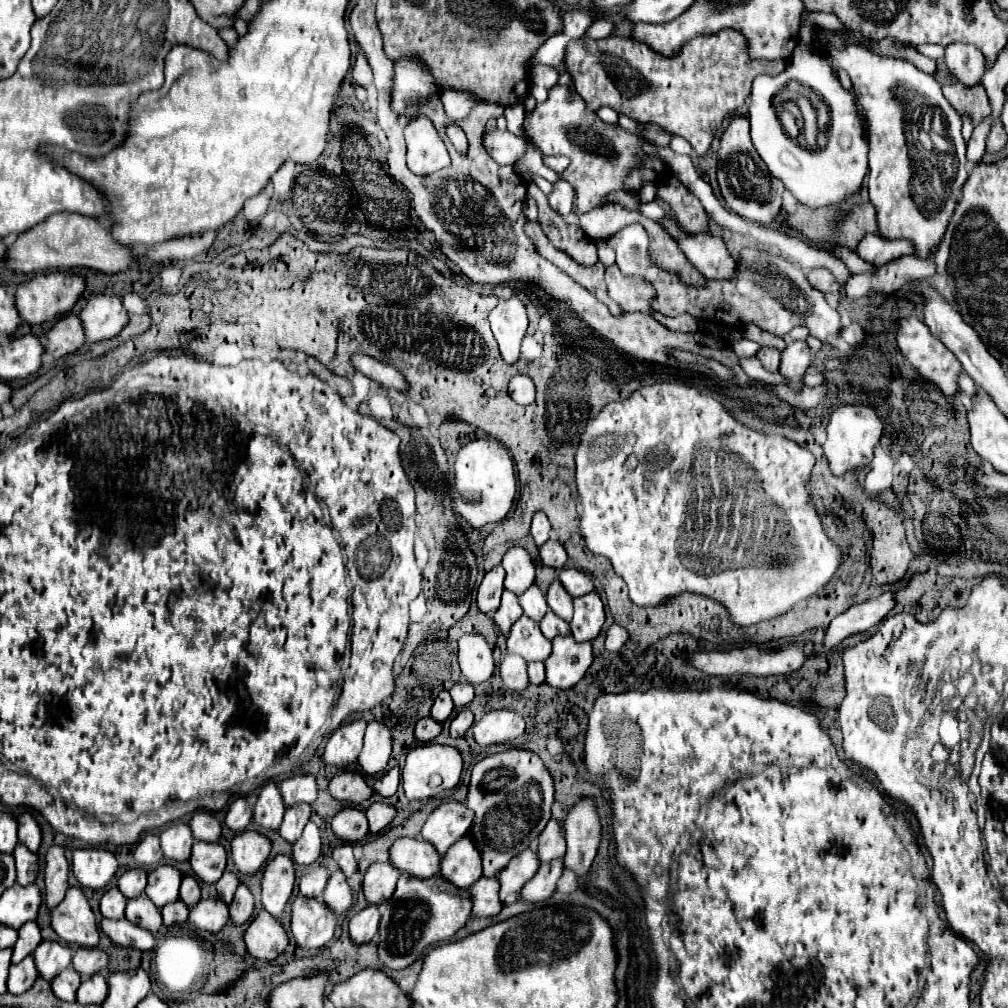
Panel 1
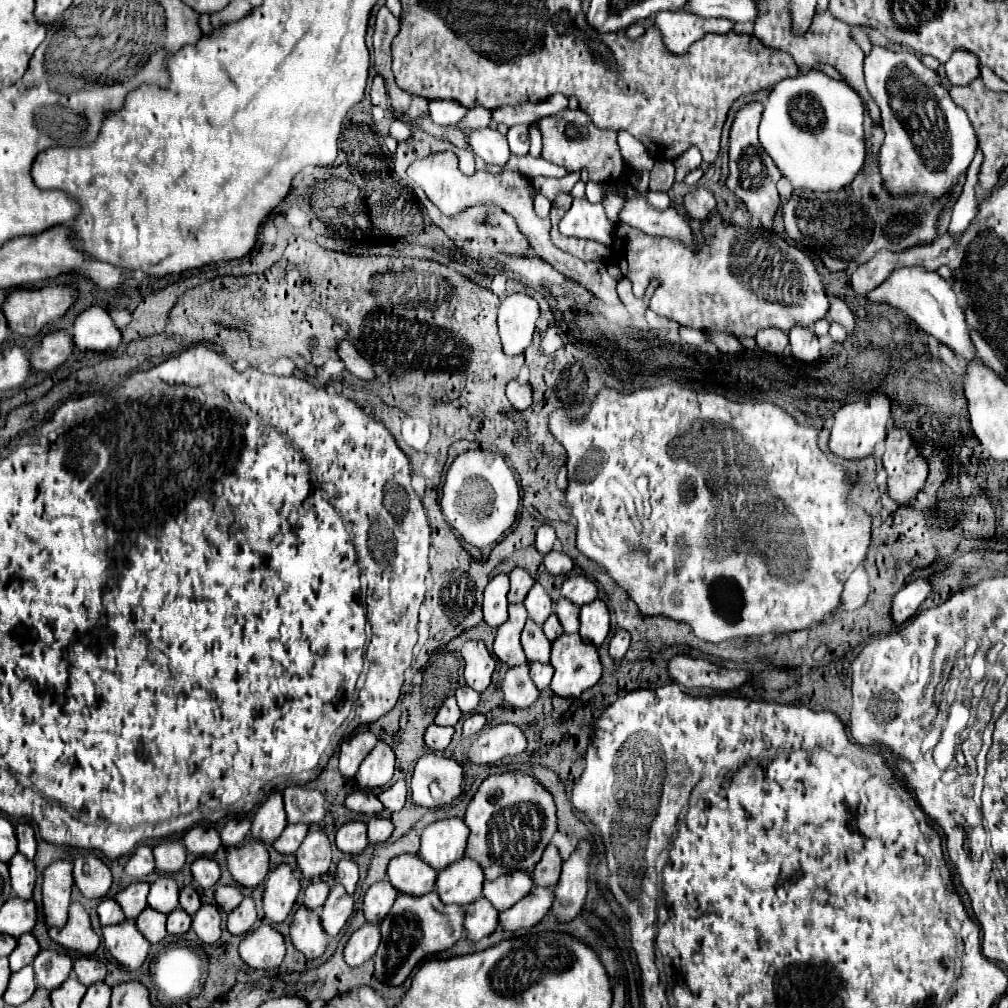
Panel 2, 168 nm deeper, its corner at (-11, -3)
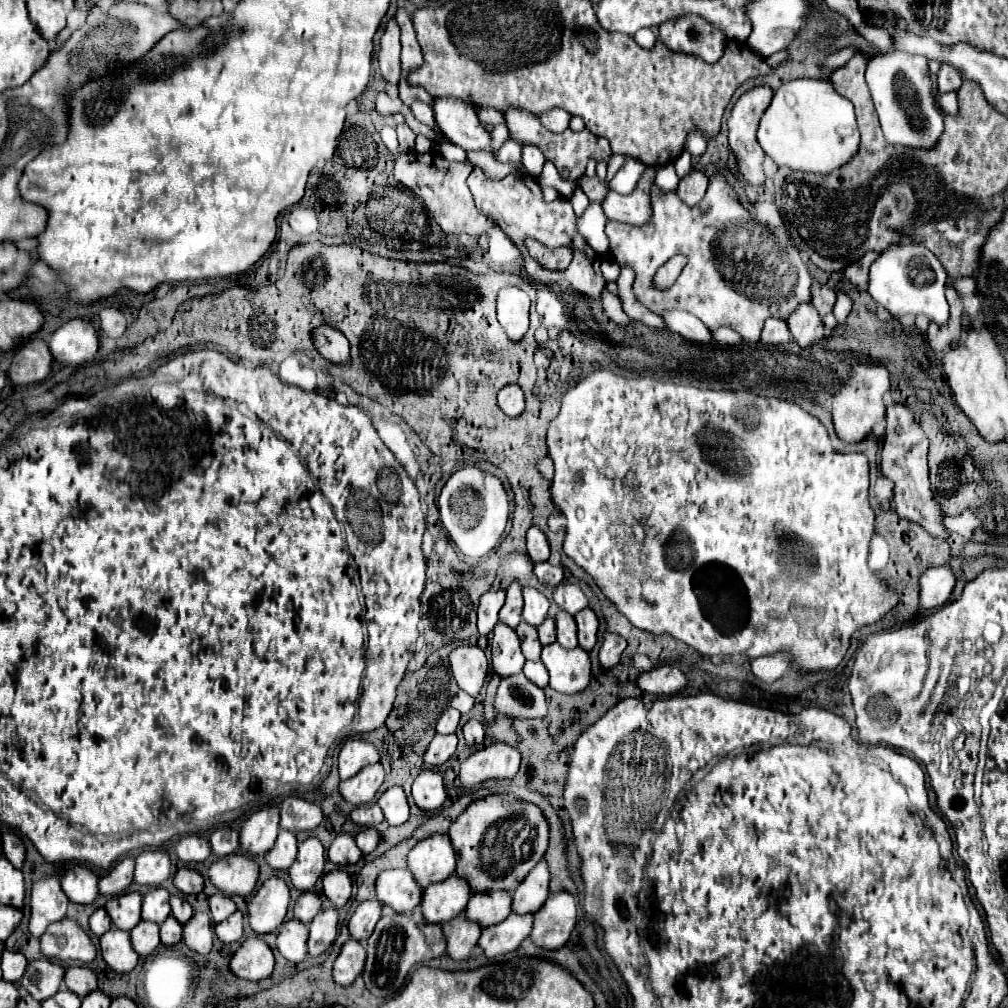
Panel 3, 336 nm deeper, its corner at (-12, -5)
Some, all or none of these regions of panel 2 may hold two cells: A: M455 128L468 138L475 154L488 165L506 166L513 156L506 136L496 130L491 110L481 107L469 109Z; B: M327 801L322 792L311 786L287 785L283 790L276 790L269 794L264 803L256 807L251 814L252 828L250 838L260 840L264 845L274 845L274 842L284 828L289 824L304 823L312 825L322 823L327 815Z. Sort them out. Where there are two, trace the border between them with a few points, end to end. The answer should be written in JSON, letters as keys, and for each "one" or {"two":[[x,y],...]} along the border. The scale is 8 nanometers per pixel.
{"A":{"two":[[494,125],[472,130],[468,137]]},"B":{"two":[[282,790],[284,811],[289,822]]}}

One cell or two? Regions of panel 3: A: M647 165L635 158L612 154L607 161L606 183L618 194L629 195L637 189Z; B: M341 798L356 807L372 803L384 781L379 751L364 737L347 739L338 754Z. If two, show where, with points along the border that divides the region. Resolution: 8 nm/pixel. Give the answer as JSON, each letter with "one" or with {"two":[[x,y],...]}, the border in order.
{"A":{"two":[[625,156],[618,170],[609,183]]},"B":{"two":[[378,762],[376,761],[366,766],[347,779],[340,780]]}}

